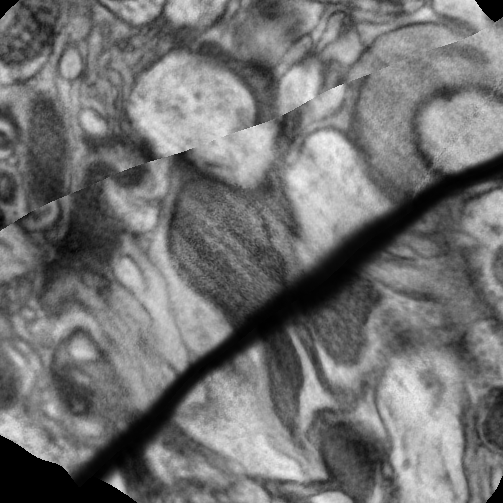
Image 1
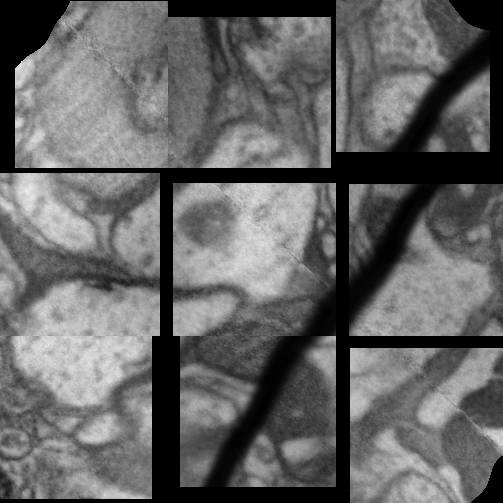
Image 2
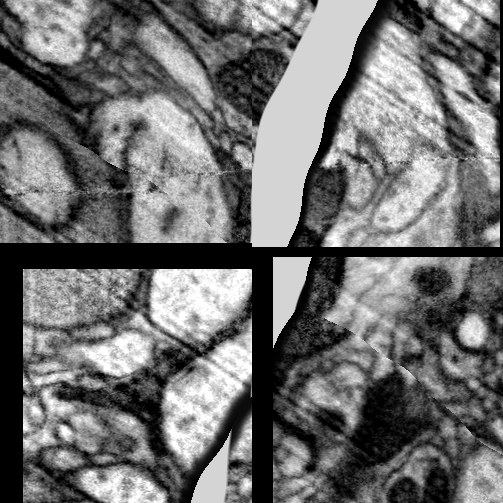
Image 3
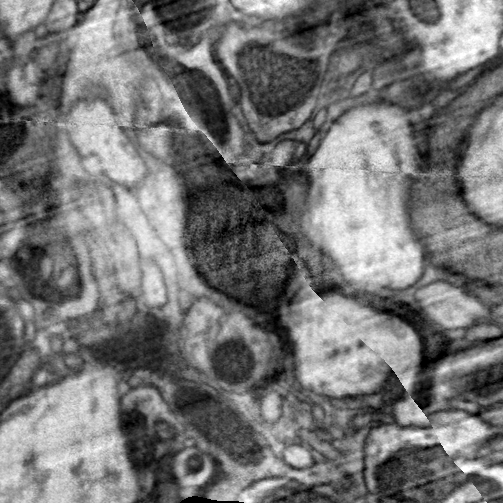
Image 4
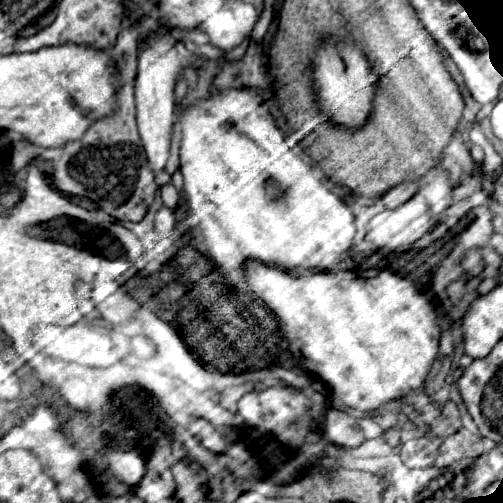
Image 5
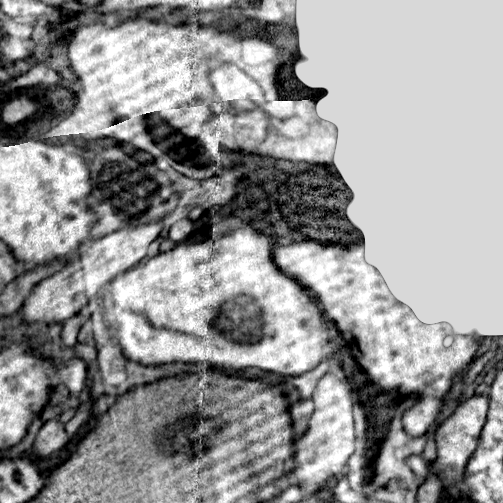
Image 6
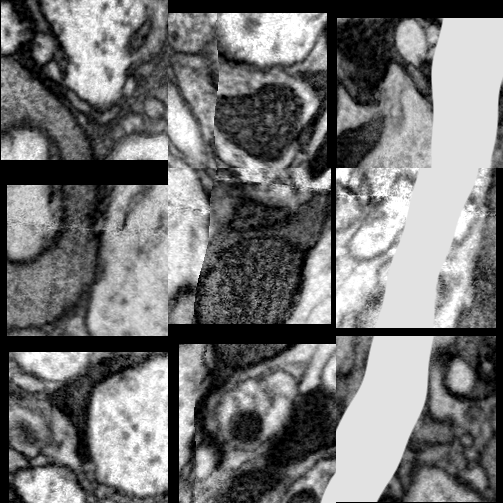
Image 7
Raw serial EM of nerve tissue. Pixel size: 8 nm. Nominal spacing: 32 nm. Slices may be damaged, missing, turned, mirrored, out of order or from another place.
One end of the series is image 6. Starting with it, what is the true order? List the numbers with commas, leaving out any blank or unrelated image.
6, 2, 5, 3, 7, 1, 4

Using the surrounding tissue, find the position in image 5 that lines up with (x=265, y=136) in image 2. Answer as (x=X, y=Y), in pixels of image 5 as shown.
(x=224, y=97)

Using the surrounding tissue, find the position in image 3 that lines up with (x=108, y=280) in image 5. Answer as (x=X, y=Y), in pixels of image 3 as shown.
(x=344, y=164)

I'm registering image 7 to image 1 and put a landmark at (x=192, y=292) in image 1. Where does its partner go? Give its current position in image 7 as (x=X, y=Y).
(x=310, y=284)

